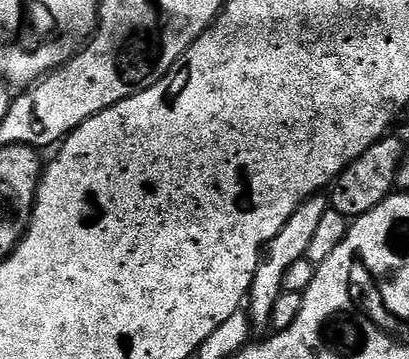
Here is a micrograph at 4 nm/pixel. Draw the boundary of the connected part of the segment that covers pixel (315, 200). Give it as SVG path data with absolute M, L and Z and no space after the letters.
M328 196L308 197L297 208L295 215L291 215L291 219L287 219L287 223L283 223L283 231L279 231L279 235L275 235L273 242L266 248L261 262L257 264L257 270L253 276L253 282L249 288L247 298L249 320L253 322L258 330L265 328L268 330L270 328L273 312L275 311L275 303L285 288L285 280L289 274L289 269L295 267L295 263L302 261L308 254L311 247L311 235L315 235L323 215L330 207L331 201Z

